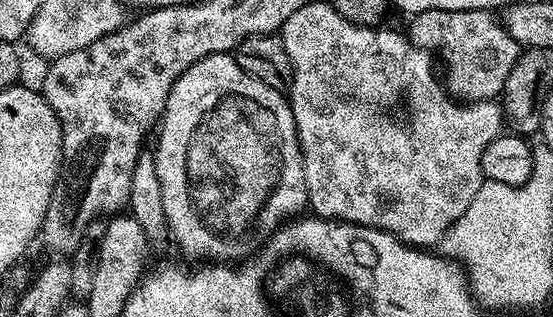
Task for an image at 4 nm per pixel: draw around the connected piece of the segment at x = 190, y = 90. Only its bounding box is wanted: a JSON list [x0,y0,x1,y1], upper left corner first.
[152,54,307,265]

